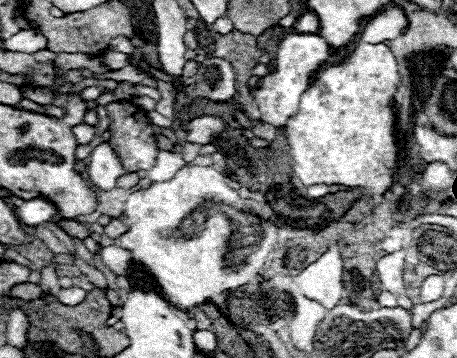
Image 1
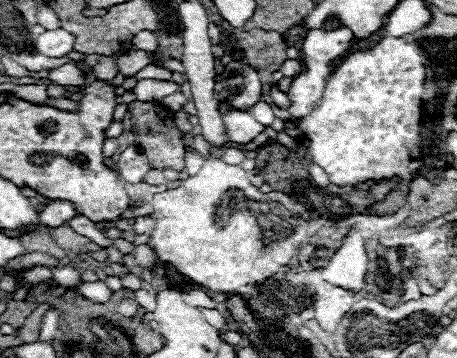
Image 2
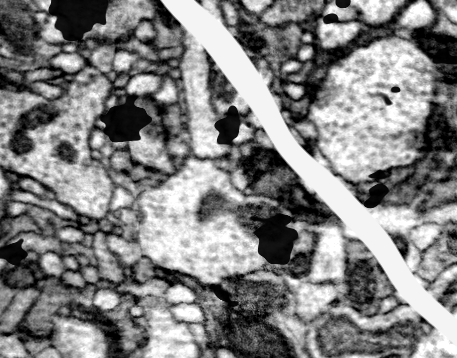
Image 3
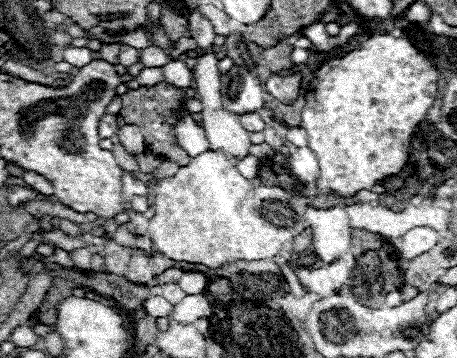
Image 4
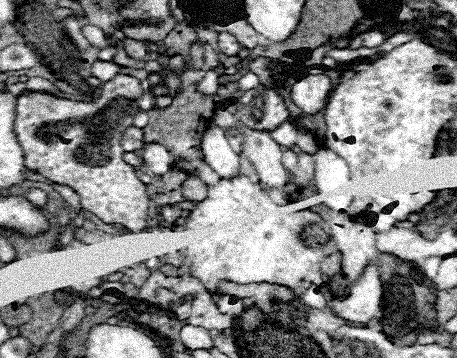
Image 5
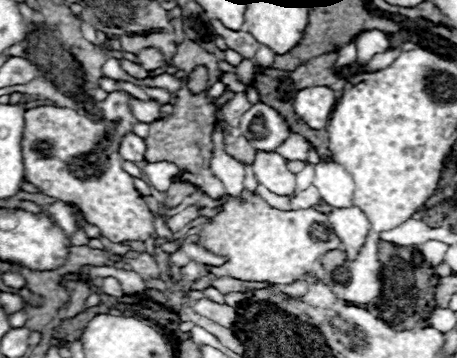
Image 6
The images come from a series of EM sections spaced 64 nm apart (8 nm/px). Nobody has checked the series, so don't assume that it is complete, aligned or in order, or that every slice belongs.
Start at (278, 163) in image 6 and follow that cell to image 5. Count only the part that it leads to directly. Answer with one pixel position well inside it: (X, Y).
(258, 148)

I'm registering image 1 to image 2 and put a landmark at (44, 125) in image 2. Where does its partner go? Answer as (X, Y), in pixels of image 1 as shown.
(19, 125)

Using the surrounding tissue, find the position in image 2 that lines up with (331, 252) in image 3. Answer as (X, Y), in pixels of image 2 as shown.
(347, 245)

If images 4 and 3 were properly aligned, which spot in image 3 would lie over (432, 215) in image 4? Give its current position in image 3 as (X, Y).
(441, 207)

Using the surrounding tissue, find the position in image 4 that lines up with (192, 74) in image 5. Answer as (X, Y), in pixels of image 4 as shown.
(166, 62)

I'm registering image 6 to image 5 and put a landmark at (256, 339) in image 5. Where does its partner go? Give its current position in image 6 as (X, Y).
(259, 331)

